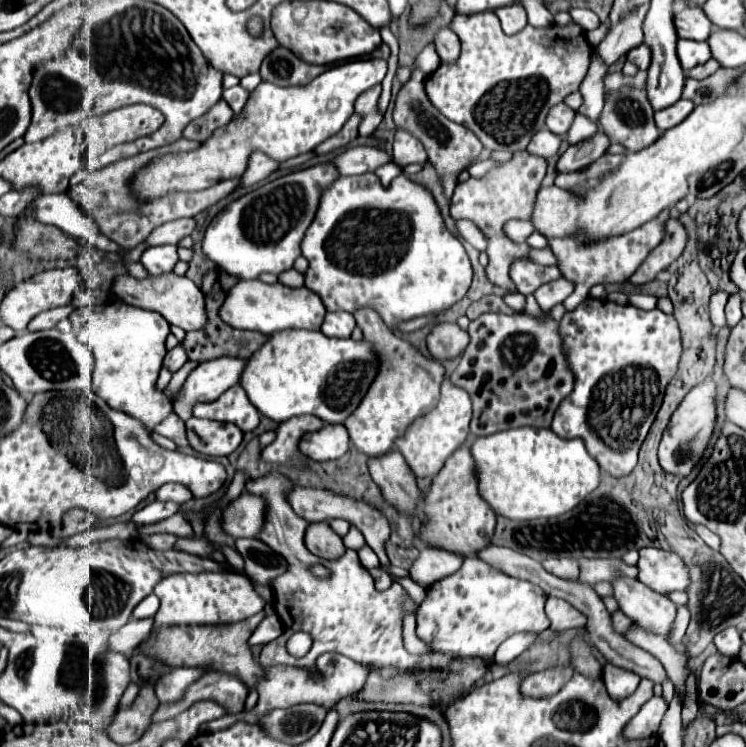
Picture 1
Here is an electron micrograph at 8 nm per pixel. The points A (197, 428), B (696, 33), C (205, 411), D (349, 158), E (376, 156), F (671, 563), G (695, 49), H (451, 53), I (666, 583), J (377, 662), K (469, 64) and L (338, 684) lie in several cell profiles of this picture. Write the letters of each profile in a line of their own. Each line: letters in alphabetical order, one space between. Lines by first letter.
A
B
C
D E
F I
G
H
J
K
L

